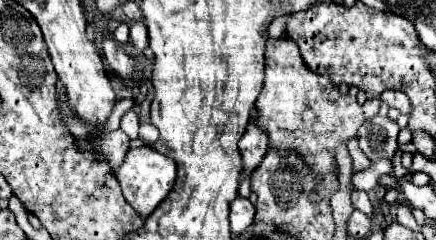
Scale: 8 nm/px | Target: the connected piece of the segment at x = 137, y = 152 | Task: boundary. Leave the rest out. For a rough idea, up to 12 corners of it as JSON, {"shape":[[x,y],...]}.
{"shape":[[152,147],[130,149],[114,171],[146,219],[170,193],[176,165]]}

